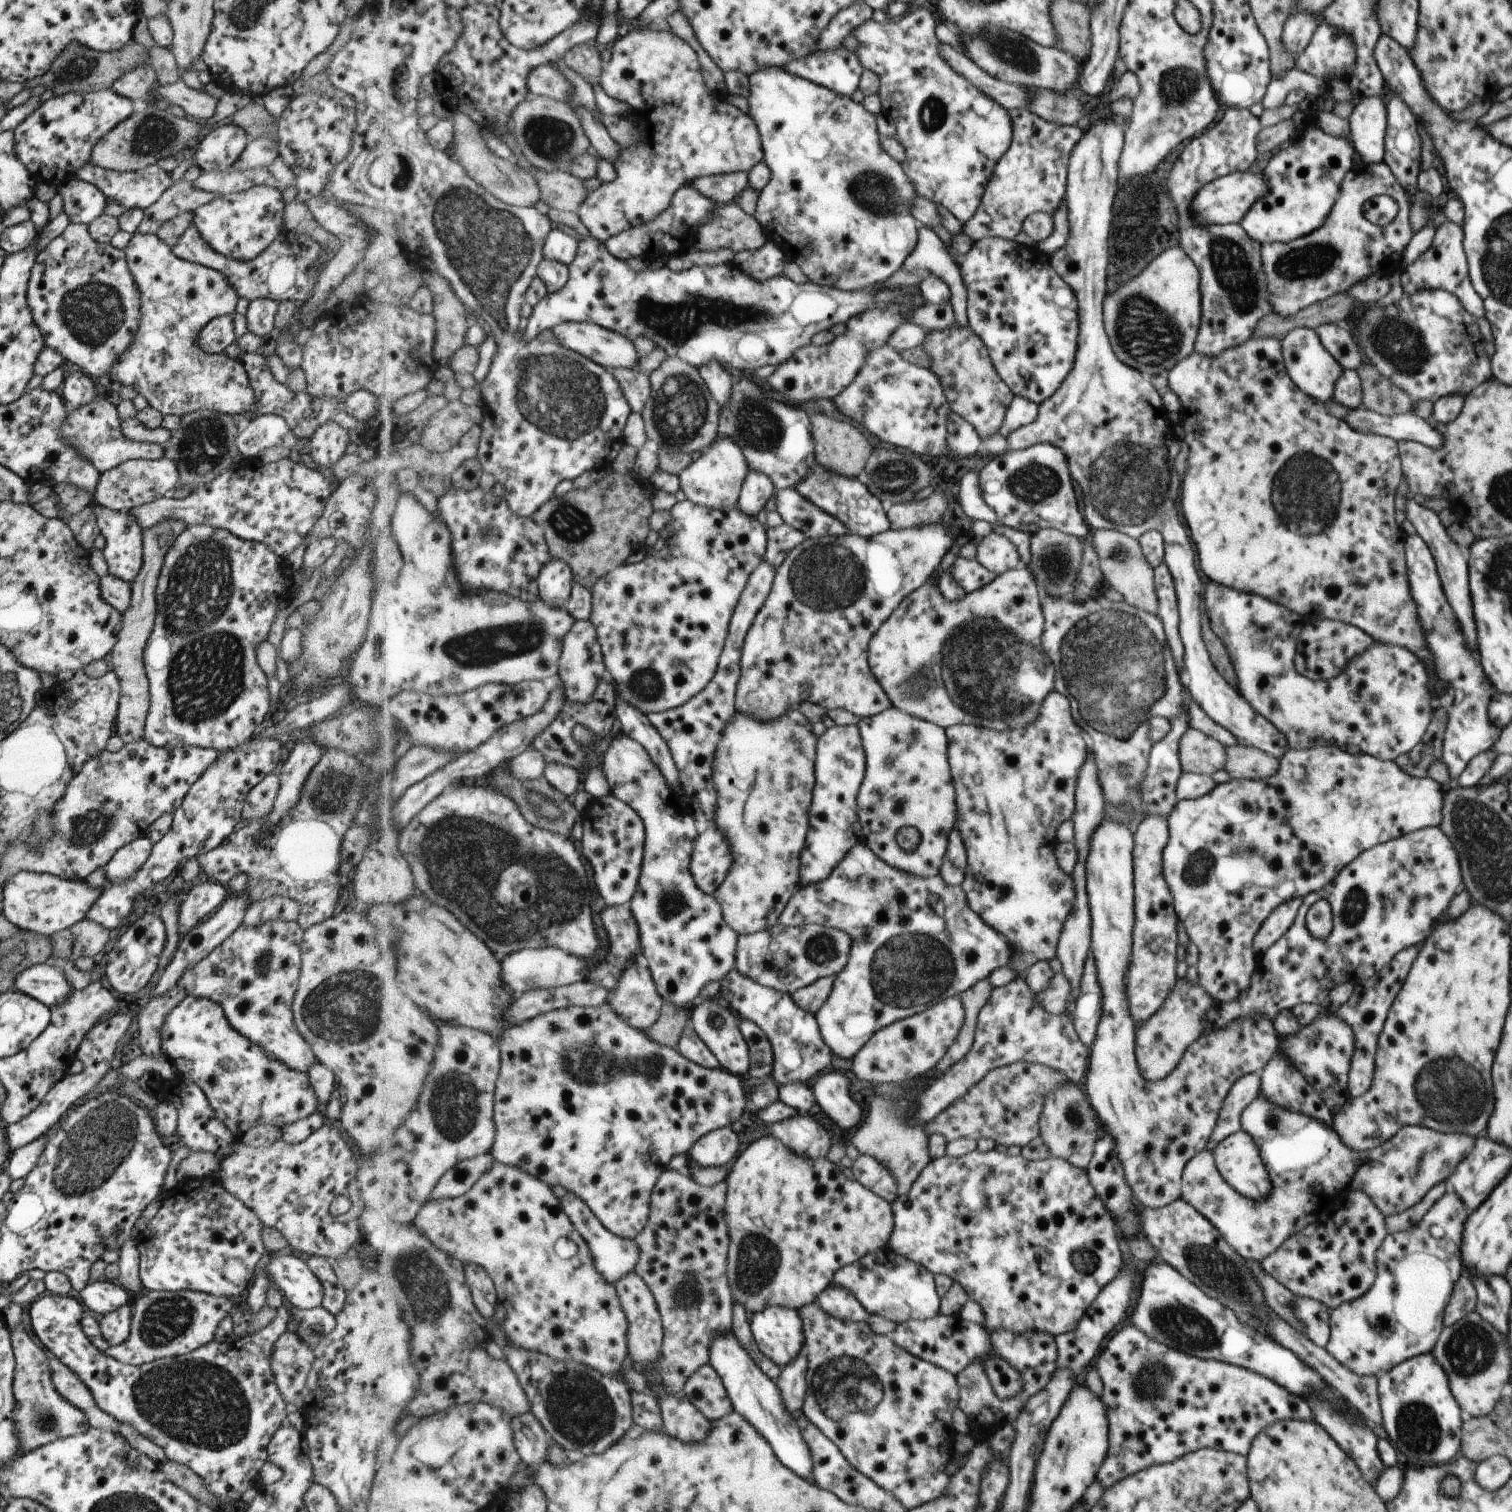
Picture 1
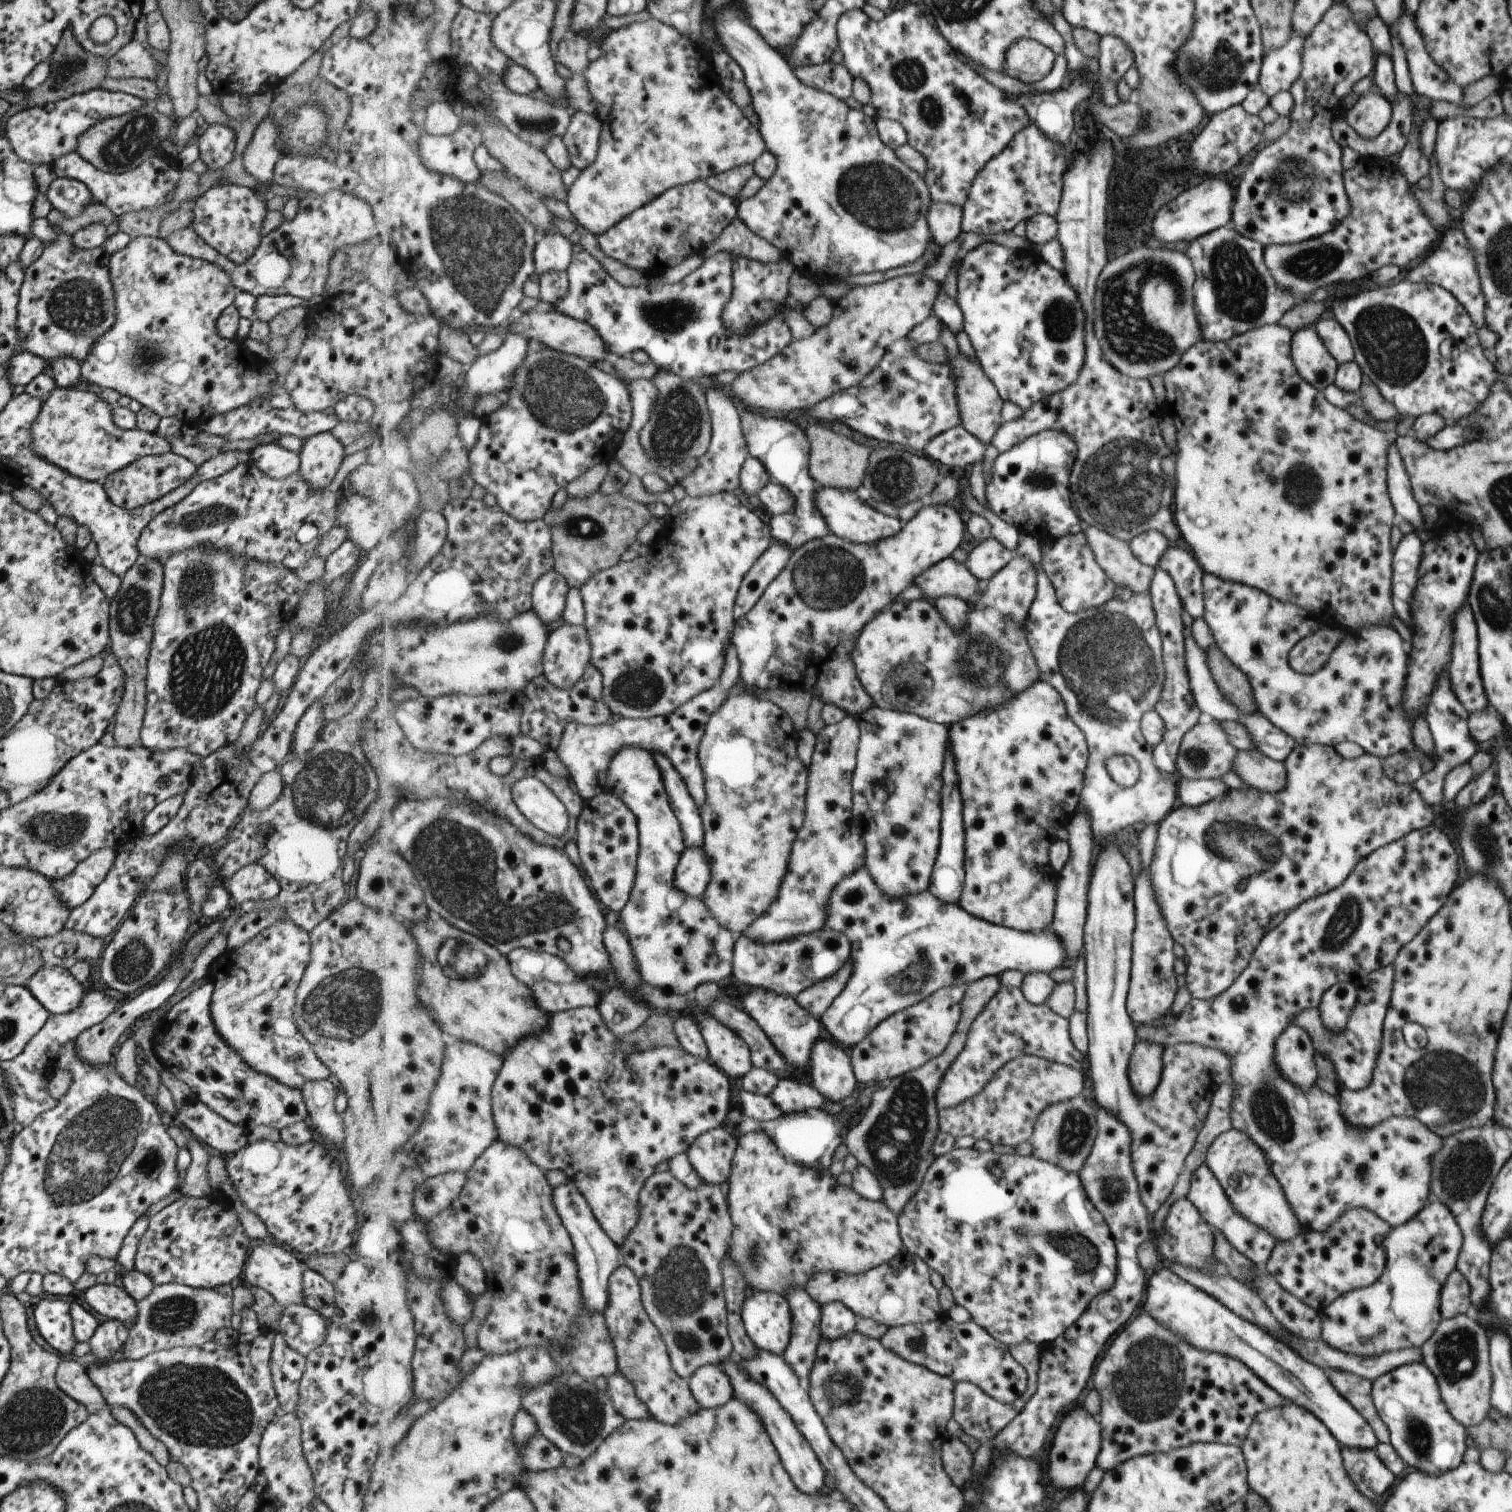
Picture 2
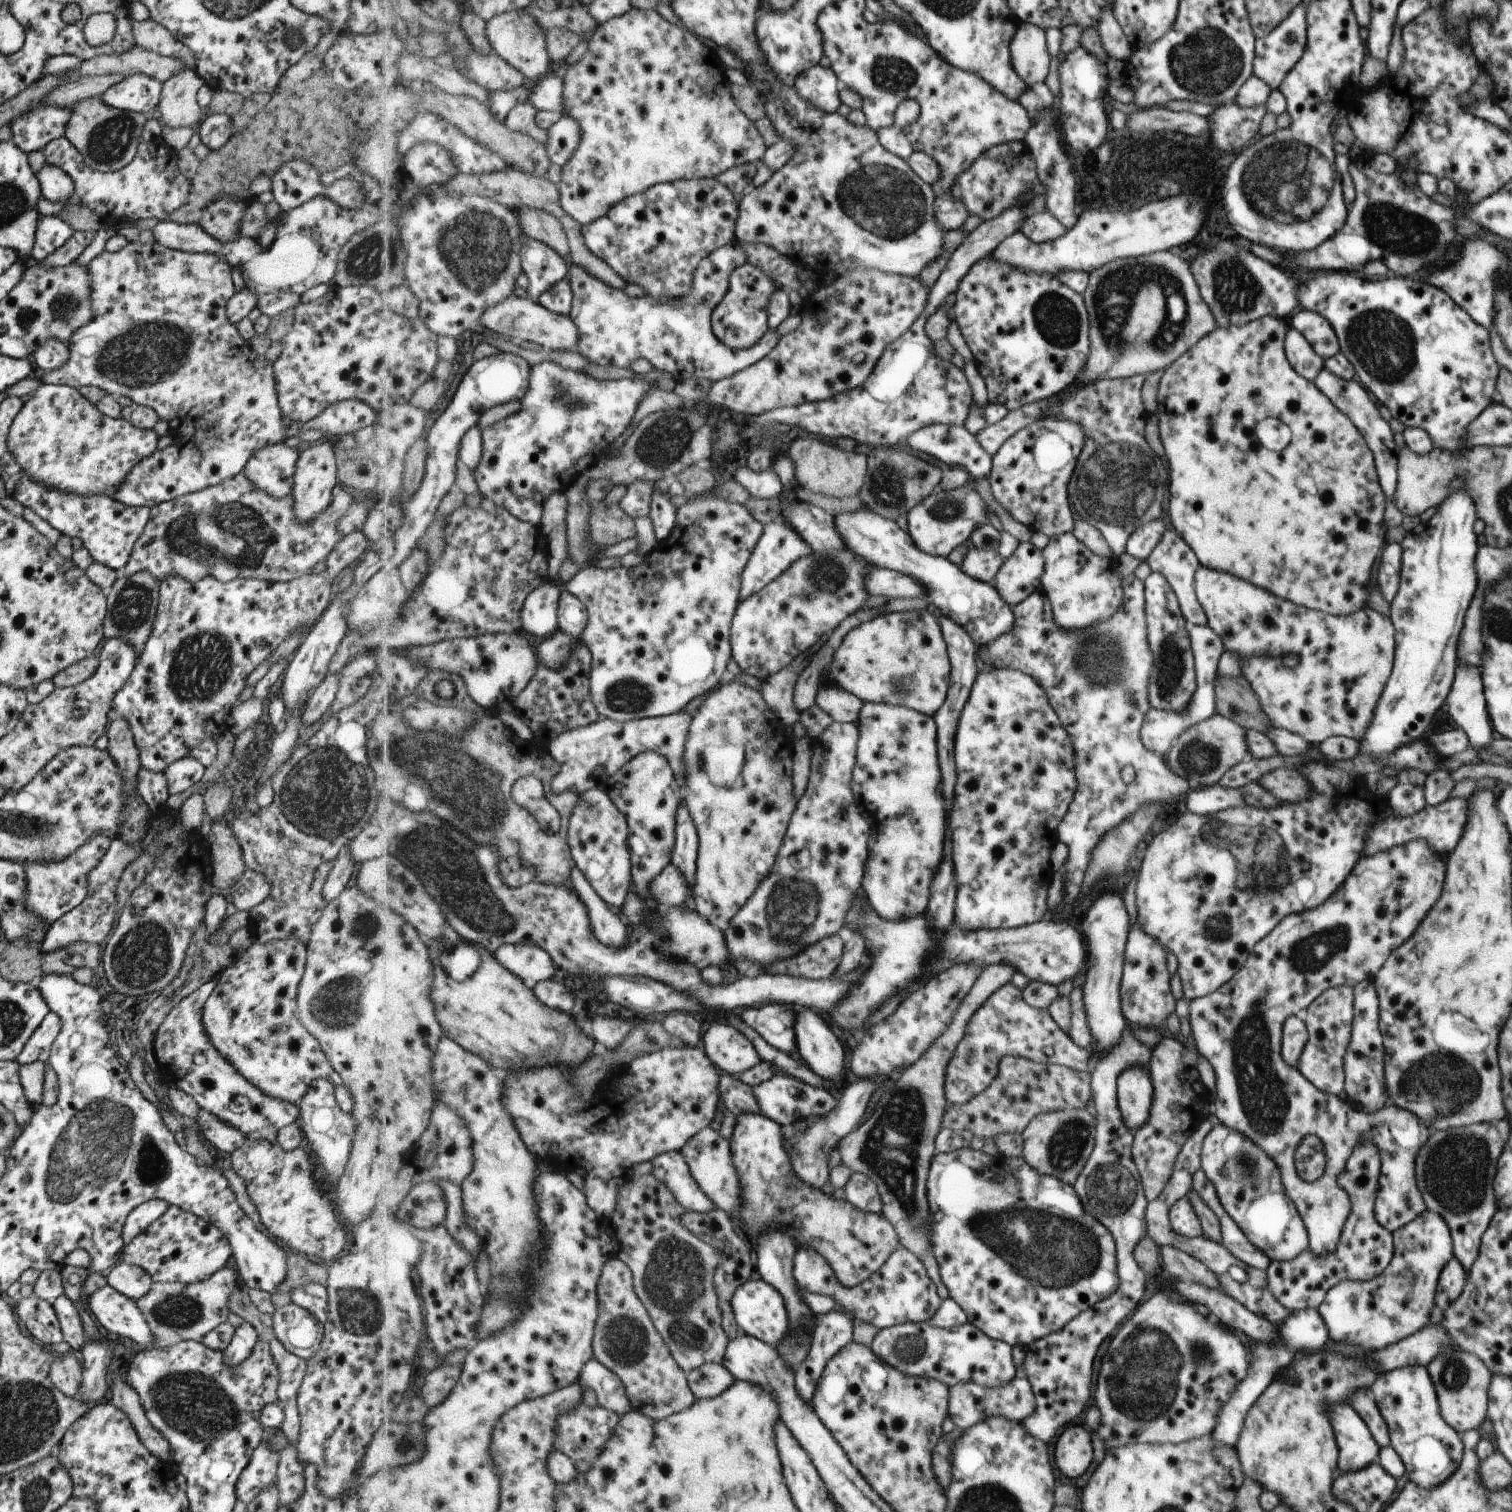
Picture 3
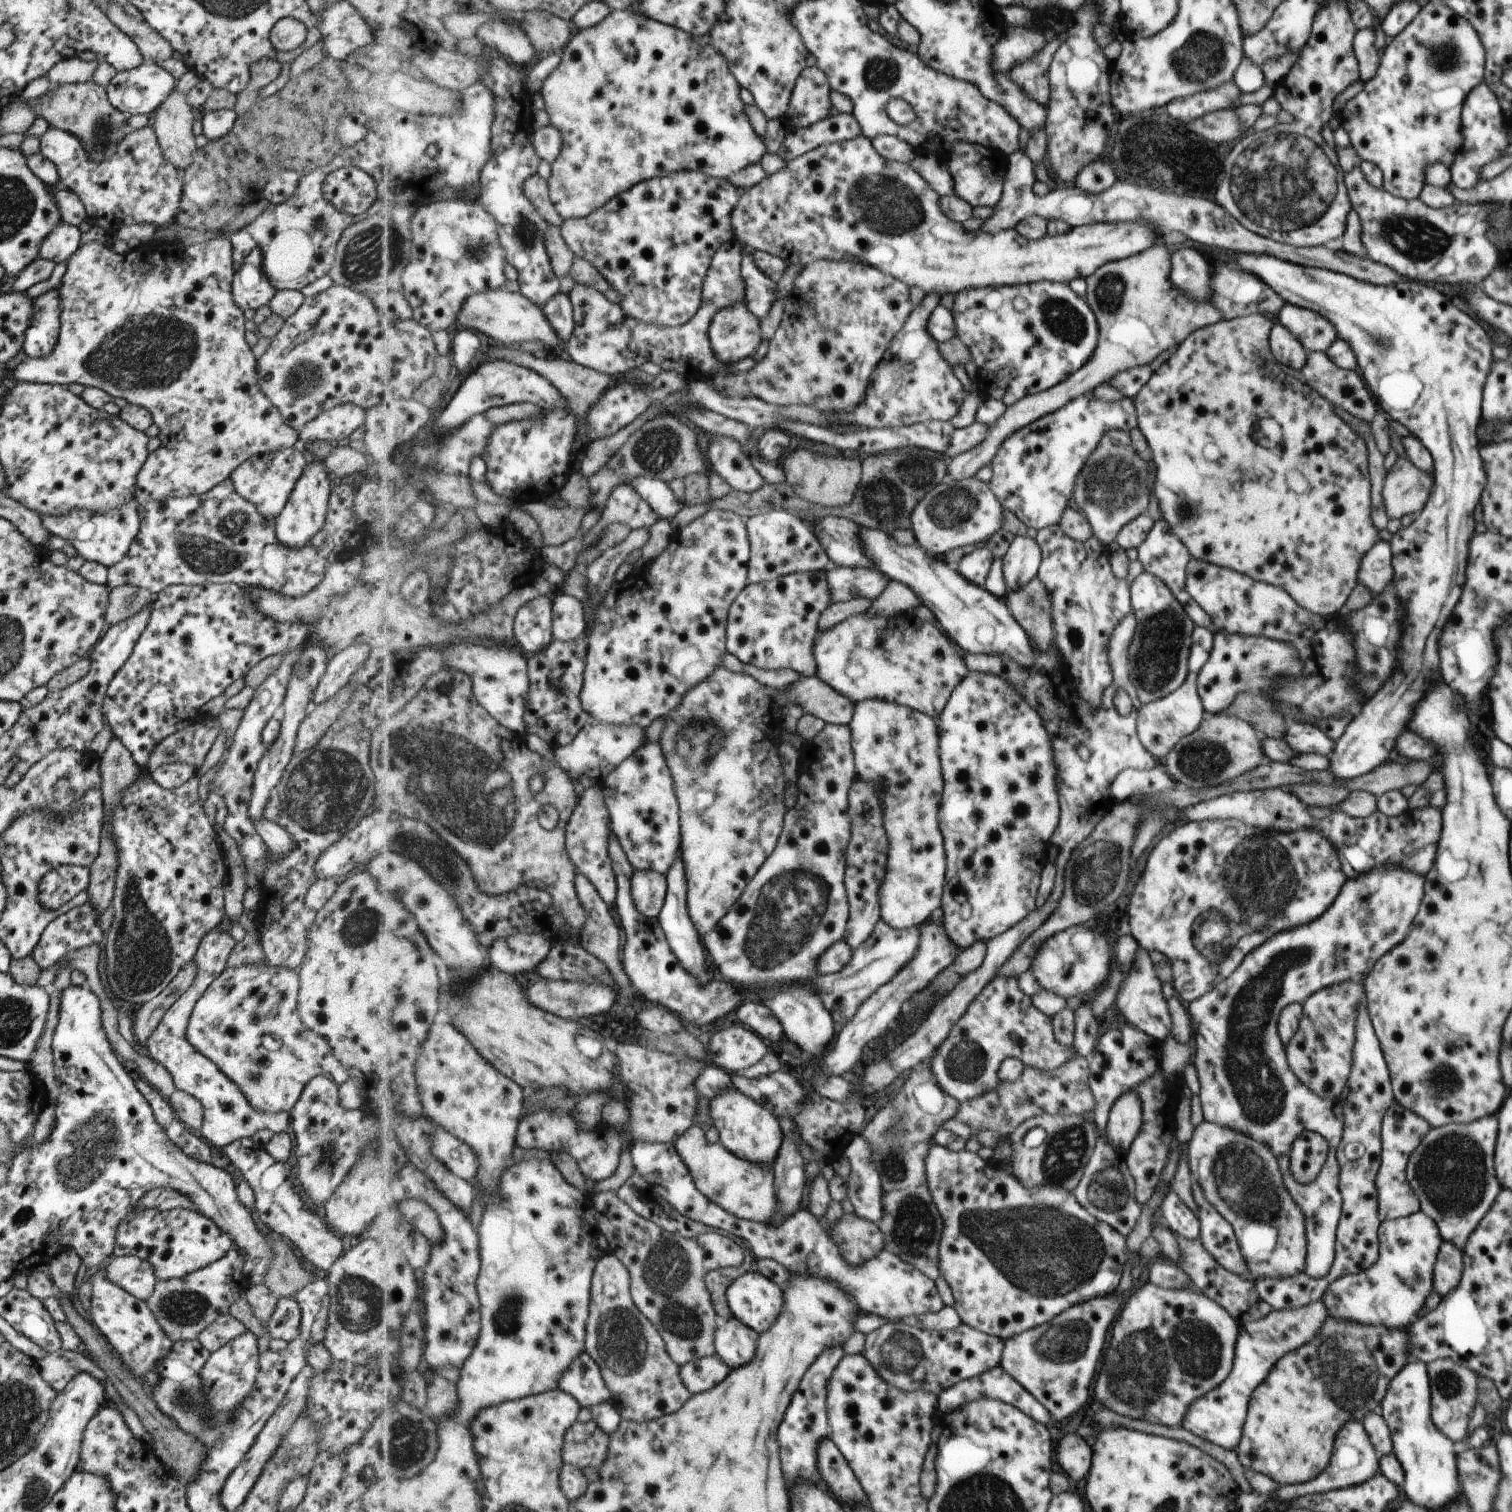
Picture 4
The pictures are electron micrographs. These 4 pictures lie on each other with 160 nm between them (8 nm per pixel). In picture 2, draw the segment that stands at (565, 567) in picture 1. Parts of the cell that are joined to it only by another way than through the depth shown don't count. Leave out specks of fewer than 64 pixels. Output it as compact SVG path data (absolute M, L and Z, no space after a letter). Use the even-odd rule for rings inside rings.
M555 568L541 576L532 592L533 610L540 614L541 620L549 626L563 621L570 591L568 580Z

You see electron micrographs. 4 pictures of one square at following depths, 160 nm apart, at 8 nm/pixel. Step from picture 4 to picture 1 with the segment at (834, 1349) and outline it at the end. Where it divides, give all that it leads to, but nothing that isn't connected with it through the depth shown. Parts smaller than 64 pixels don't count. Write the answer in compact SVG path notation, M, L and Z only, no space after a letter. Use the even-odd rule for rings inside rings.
M829 1285L820 1294L817 1302L829 1314L844 1321L861 1322L869 1318L870 1312L861 1301L848 1288L841 1285Z

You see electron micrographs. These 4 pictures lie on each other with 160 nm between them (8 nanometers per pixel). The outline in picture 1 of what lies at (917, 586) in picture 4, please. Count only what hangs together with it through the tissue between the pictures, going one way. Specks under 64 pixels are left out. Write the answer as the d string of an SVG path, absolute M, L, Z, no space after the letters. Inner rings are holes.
M818 467L794 487L813 504L840 518L849 527L850 534L861 535L867 540L891 528L882 500L869 490L862 477L846 477L825 467Z

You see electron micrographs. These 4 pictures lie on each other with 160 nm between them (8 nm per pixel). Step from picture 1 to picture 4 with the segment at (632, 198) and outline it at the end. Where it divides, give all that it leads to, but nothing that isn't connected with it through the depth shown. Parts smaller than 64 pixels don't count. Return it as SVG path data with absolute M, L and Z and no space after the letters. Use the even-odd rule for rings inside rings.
M637 9L614 10L602 23L597 26L579 30L573 35L573 40L566 46L559 66L549 74L539 92L538 102L550 114L553 126L556 126L564 138L564 148L557 160L551 165L551 176L547 180L550 186L550 197L564 219L580 219L588 217L606 202L621 193L640 184L651 181L655 177L681 171L701 171L710 177L720 179L730 178L749 165L762 161L767 153L763 137L755 132L746 113L746 105L741 100L741 85L736 75L732 73L724 55L712 42L712 36L697 37L676 26L649 18Z

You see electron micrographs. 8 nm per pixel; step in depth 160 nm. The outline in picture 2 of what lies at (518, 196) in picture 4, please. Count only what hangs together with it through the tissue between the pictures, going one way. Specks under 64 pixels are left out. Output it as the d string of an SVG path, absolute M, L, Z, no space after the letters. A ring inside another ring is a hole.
M555 230L552 234L541 236L536 244L535 260L538 274L541 276L543 273L549 271L569 271L573 258L573 244L569 238L565 238L563 234Z

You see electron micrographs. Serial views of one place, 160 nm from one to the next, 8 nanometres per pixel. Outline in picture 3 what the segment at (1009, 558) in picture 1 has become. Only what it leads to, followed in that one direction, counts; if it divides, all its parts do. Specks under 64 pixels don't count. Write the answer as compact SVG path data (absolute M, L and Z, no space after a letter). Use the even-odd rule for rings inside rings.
M973 547L964 557L960 568L976 580L993 583L1004 562L999 551L979 550Z

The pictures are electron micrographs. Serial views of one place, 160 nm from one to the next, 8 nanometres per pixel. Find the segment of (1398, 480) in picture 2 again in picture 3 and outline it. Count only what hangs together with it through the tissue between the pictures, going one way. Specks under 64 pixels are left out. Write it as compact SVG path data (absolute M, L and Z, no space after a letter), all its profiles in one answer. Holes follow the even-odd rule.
M1321 368L1319 374L1317 374L1317 378L1315 378L1312 383L1321 394L1335 404L1337 410L1341 411L1341 414L1348 416L1353 426L1356 426L1361 434L1364 434L1364 438L1367 440L1367 444L1373 452L1373 458L1376 458L1376 470L1377 474L1380 474L1381 490L1384 491L1386 498L1393 501L1397 469L1397 448L1393 442L1388 422L1381 419L1377 411L1377 406L1373 404L1371 398L1369 398L1369 394L1359 386L1357 381L1342 380L1335 376L1335 374L1331 374L1327 368Z

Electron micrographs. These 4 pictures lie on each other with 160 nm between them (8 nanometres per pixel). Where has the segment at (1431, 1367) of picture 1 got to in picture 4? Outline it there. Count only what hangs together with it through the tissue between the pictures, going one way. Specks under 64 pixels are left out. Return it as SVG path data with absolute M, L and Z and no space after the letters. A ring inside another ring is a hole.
M1409 1360L1405 1364L1405 1370L1389 1381L1389 1394L1385 1395L1385 1402L1379 1405L1378 1413L1386 1422L1392 1440L1392 1453L1399 1461L1404 1474L1401 1484L1402 1494L1405 1498L1413 1501L1417 1506L1435 1510L1446 1507L1457 1497L1461 1497L1459 1474L1457 1474L1457 1454L1453 1451L1453 1441L1434 1425L1430 1415L1430 1392L1429 1379L1427 1376L1426 1363Z

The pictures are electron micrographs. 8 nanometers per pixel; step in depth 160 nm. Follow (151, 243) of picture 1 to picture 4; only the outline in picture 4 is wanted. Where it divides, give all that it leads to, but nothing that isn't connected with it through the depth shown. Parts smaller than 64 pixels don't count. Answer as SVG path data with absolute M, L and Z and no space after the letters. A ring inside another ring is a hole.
M217 237L195 243L185 248L189 256L185 266L173 264L173 253L170 246L159 244L146 245L137 251L125 251L121 255L114 253L105 244L90 242L78 245L68 258L65 272L61 276L58 286L60 299L60 313L58 314L59 332L56 345L51 354L40 359L25 357L15 369L8 371L8 377L22 383L47 383L50 385L67 386L68 384L83 384L85 387L95 387L106 392L110 397L123 398L128 403L146 408L152 416L152 423L158 427L159 447L148 453L145 462L141 465L133 483L133 499L137 504L147 501L164 501L169 497L186 497L198 495L213 488L222 480L229 478L230 474L246 458L255 457L263 453L272 453L293 446L298 434L282 418L276 406L263 394L256 377L256 359L250 347L243 339L244 321L242 310L232 301L230 284L234 273L232 267L232 246L227 238Z

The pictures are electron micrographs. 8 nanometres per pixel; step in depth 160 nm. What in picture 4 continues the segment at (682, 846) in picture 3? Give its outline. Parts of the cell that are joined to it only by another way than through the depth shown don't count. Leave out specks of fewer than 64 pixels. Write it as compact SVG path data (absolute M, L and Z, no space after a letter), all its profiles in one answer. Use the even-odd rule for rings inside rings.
M681 854L676 858L666 877L668 878L668 893L664 909L658 916L659 920L666 932L672 951L680 960L680 965L683 965L684 969L687 969L693 976L696 976L702 982L702 985L704 985L710 981L707 977L707 968L705 967L707 966L707 956L705 956L706 945L703 944L704 939L697 930L689 912L688 876L686 873L686 862L681 857Z

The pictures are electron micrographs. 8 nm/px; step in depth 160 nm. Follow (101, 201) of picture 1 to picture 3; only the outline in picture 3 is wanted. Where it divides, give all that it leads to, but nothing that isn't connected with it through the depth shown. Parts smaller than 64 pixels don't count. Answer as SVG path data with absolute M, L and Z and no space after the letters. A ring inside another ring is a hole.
M44 164L34 176L39 184L41 195L47 200L68 203L72 199L73 182L57 166Z

